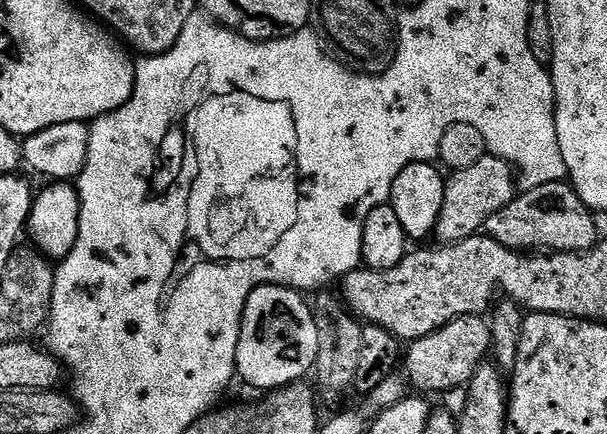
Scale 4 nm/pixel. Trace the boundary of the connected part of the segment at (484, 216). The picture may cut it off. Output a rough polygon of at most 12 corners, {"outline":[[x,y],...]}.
{"outline":[[486,156],[444,184],[441,243],[477,237],[514,201],[514,170]]}

